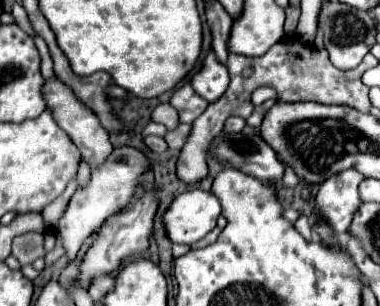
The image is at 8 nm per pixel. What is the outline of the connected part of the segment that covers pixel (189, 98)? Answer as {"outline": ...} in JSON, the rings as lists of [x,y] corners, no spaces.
{"outline":[[[183,85],[179,87],[173,97],[171,97],[171,105],[177,109],[179,113],[179,123],[193,123],[205,109],[209,103],[201,101],[201,97],[197,97],[191,89],[191,85]]]}

